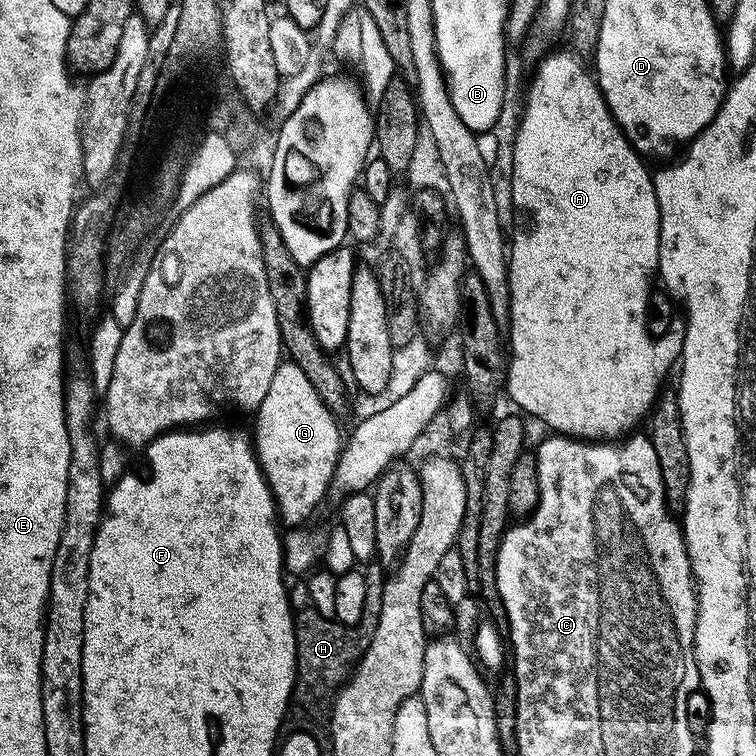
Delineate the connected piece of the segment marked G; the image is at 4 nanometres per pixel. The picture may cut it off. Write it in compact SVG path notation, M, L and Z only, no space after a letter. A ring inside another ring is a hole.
M281 362L274 378L270 381L270 391L262 398L260 407L254 413L256 419L256 436L254 432L254 447L264 477L272 487L272 496L276 500L276 510L279 519L288 526L300 526L311 518L316 507L325 503L328 487L336 469L342 447L342 432L337 417L333 416L327 406L318 396L318 390L310 386L310 378L302 374L302 366L291 362Z

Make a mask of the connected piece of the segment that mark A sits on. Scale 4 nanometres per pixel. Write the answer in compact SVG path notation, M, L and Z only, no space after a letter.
M575 51L556 52L545 55L535 65L536 77L532 85L527 85L523 113L515 129L516 141L512 144L512 204L516 207L516 229L510 232L508 252L508 285L512 303L512 357L506 360L506 396L517 404L521 413L533 416L544 424L549 424L553 433L574 436L578 440L612 442L631 433L636 423L643 421L651 413L657 396L662 391L660 383L668 371L677 367L682 356L679 339L671 346L657 344L646 326L648 293L653 287L651 276L657 275L660 266L660 211L658 198L652 185L653 173L644 165L645 157L637 152L629 142L620 123L612 117L604 93L593 73L583 64Z

